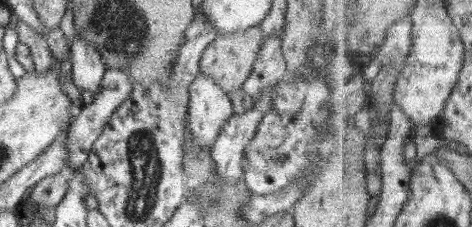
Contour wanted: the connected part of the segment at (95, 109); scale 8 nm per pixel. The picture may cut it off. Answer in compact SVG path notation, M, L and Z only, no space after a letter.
M106 68L106 74L104 74L104 78L102 78L102 86L100 90L96 92L96 96L94 96L94 102L85 105L85 109L82 110L82 113L70 123L68 130L69 142L67 142L67 147L69 148L69 162L66 163L66 167L72 169L80 168L87 162L94 141L103 132L103 128L108 122L108 119L110 119L122 103L128 99L132 90L132 78L128 76L128 72Z

